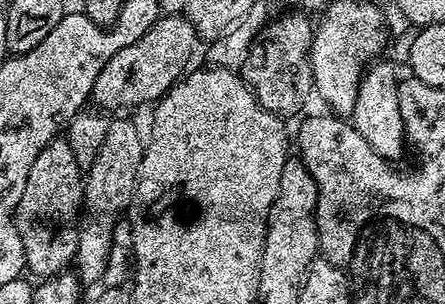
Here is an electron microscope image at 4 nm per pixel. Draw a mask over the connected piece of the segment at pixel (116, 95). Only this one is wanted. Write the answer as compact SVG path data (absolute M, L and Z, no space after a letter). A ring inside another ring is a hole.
M160 16L159 21L153 23L153 27L149 31L145 31L145 35L141 35L141 39L137 39L137 43L133 43L129 47L121 47L121 51L117 51L117 55L113 55L113 59L109 59L109 63L105 63L105 67L101 69L101 75L97 75L97 83L93 83L91 101L99 104L100 106L96 106L103 111L135 109L138 105L149 104L148 106L150 106L152 103L158 102L159 98L166 95L176 81L188 72L187 64L190 63L191 56L195 53L195 44L200 44L200 41L201 38L196 33L193 23L188 21L186 16Z

